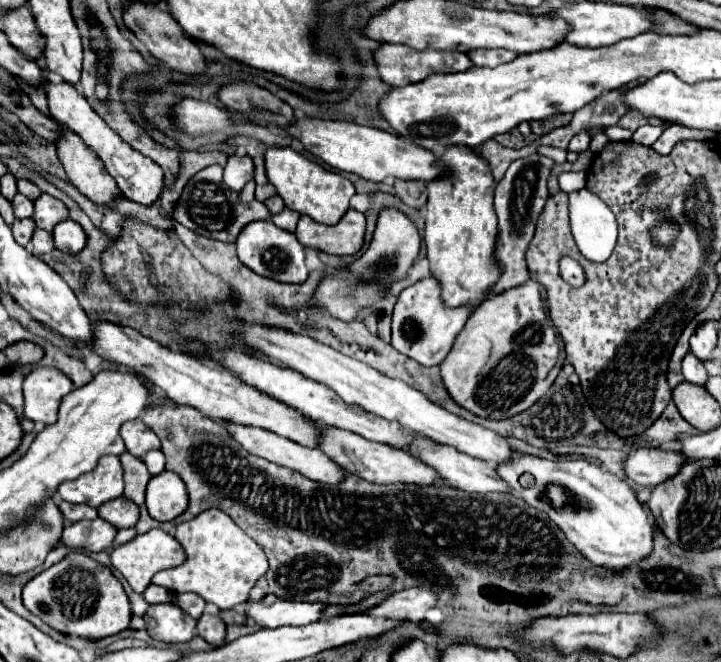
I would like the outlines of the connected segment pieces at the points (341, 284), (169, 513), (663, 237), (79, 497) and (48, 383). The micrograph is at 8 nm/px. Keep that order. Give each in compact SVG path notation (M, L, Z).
M394 208L384 210L378 218L378 226L376 226L370 248L358 260L352 262L352 266L344 272L344 278L338 278L338 276L326 278L314 294L314 304L326 306L330 314L340 320L346 320L346 322L354 320L360 310L378 302L382 298L382 292L386 292L394 280L400 280L402 276L406 276L418 252L420 252L420 236L416 226L402 212Z
M160 472L150 478L146 488L148 514L158 522L168 522L180 516L188 506L188 492L184 482L174 472Z
M662 222L652 230L652 236L656 238L658 244L672 244L672 240L676 238L676 226Z
M102 456L92 472L64 482L58 488L62 500L72 504L88 504L92 508L98 508L100 504L122 496L122 492L124 470L118 456Z
M34 366L24 378L24 416L32 422L54 424L60 402L72 388L72 380L58 368Z

